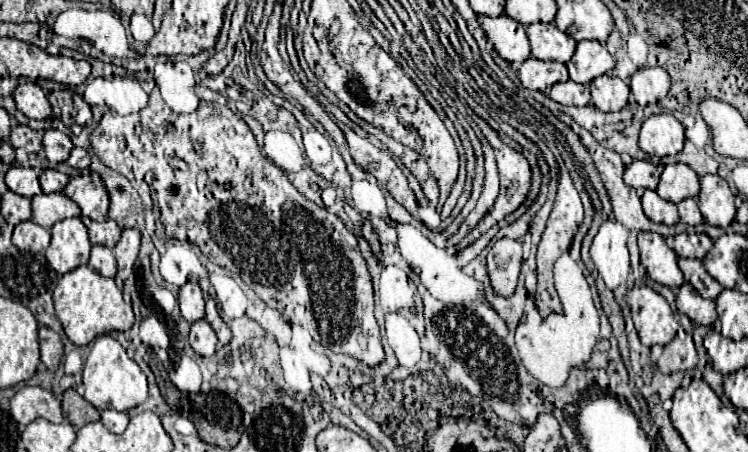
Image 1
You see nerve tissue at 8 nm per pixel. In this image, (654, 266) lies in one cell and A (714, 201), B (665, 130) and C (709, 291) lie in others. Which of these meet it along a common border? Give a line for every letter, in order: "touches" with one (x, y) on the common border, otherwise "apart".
A: apart
B: apart
C: touches (680, 270)

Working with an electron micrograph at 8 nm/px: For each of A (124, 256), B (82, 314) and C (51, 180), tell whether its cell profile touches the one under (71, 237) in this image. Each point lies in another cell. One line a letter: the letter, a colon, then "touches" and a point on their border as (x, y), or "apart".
A: apart
B: touches (73, 269)
C: apart

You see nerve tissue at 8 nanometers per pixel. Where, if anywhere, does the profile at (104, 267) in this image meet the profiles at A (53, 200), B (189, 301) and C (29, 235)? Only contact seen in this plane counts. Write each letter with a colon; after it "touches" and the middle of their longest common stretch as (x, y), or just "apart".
A: apart
B: apart
C: apart

